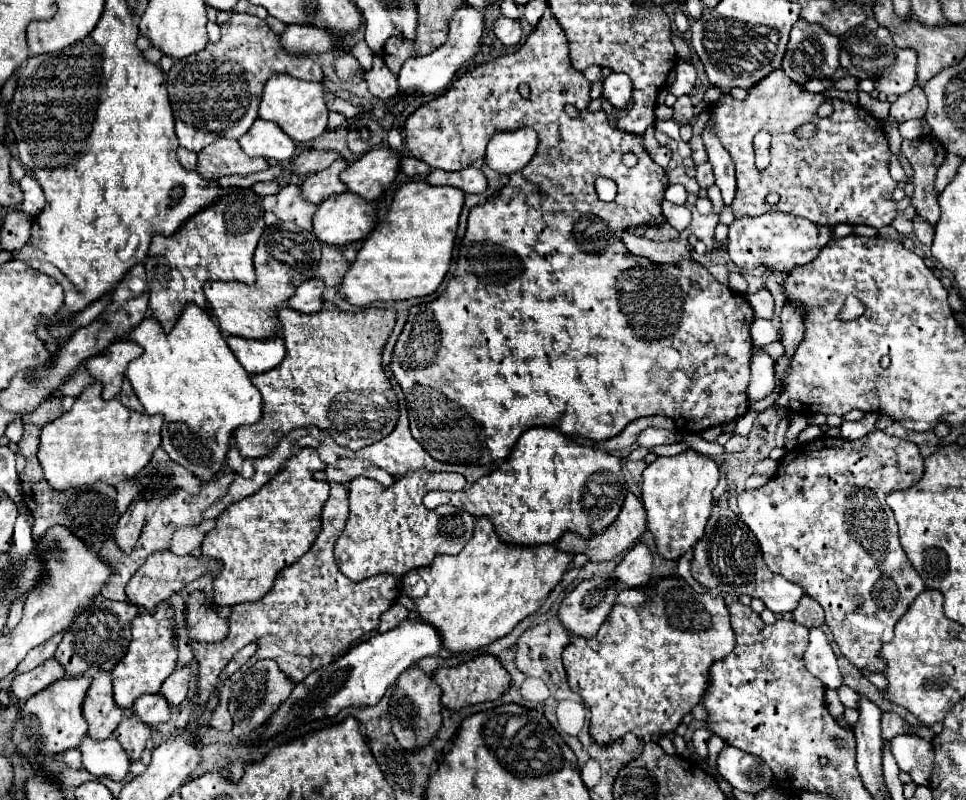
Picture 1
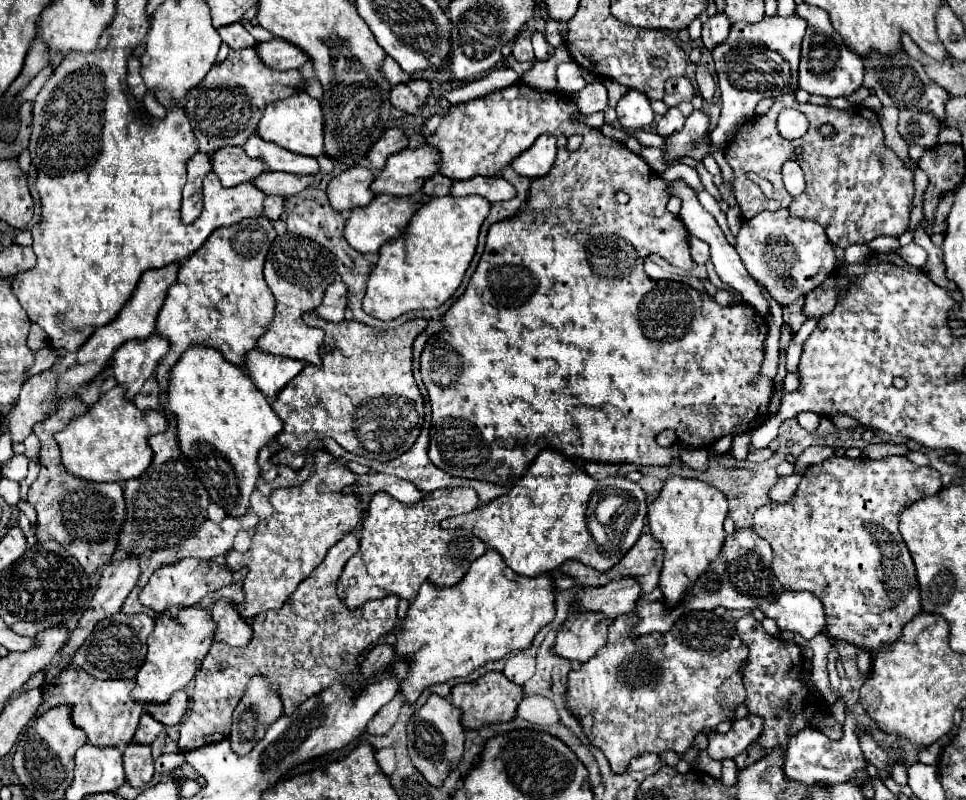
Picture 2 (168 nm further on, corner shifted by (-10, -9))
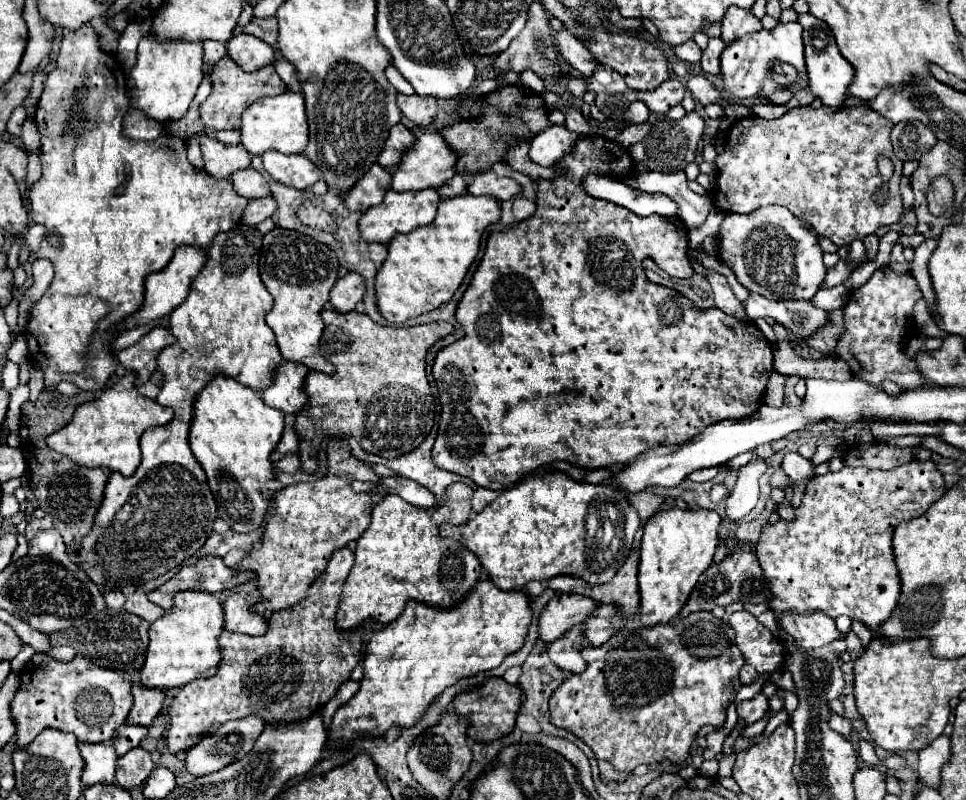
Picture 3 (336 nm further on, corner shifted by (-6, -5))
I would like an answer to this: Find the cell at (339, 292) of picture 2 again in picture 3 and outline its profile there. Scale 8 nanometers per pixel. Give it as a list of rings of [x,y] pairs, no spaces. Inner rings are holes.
[[[349,272],[337,280],[331,290],[331,306],[339,312],[351,312],[363,300],[365,294],[365,278],[357,272]]]

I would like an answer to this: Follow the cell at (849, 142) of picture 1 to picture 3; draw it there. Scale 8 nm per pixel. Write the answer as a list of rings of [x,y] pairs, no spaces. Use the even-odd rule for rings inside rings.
[[[803,106],[785,112],[779,120],[763,120],[757,116],[739,120],[731,126],[729,134],[725,136],[725,150],[715,160],[717,176],[711,194],[715,208],[721,212],[749,214],[761,206],[777,204],[791,208],[799,220],[809,222],[817,234],[829,238],[835,246],[849,246],[853,240],[863,240],[865,236],[875,234],[881,226],[895,224],[903,212],[899,192],[903,162],[895,160],[889,140],[891,128],[893,122],[869,106],[853,106],[843,110],[831,110],[823,106],[813,110],[811,106]],[[879,156],[887,156],[895,166],[895,172],[889,180],[889,200],[885,204],[875,204],[871,200],[873,192],[881,186],[881,174],[877,170]]]

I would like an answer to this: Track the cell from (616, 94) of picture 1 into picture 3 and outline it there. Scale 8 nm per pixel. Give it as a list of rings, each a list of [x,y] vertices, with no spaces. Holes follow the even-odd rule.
[[[633,102],[625,112],[627,124],[643,124],[649,120],[649,108],[643,102]]]

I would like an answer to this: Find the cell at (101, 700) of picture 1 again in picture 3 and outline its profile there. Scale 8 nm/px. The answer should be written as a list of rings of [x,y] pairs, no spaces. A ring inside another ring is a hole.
[[[35,654],[19,672],[21,686],[11,700],[11,718],[17,726],[15,746],[25,748],[45,728],[71,732],[79,742],[107,742],[125,722],[133,696],[131,682],[113,670],[99,668],[77,654],[71,662],[53,660],[49,654]]]

